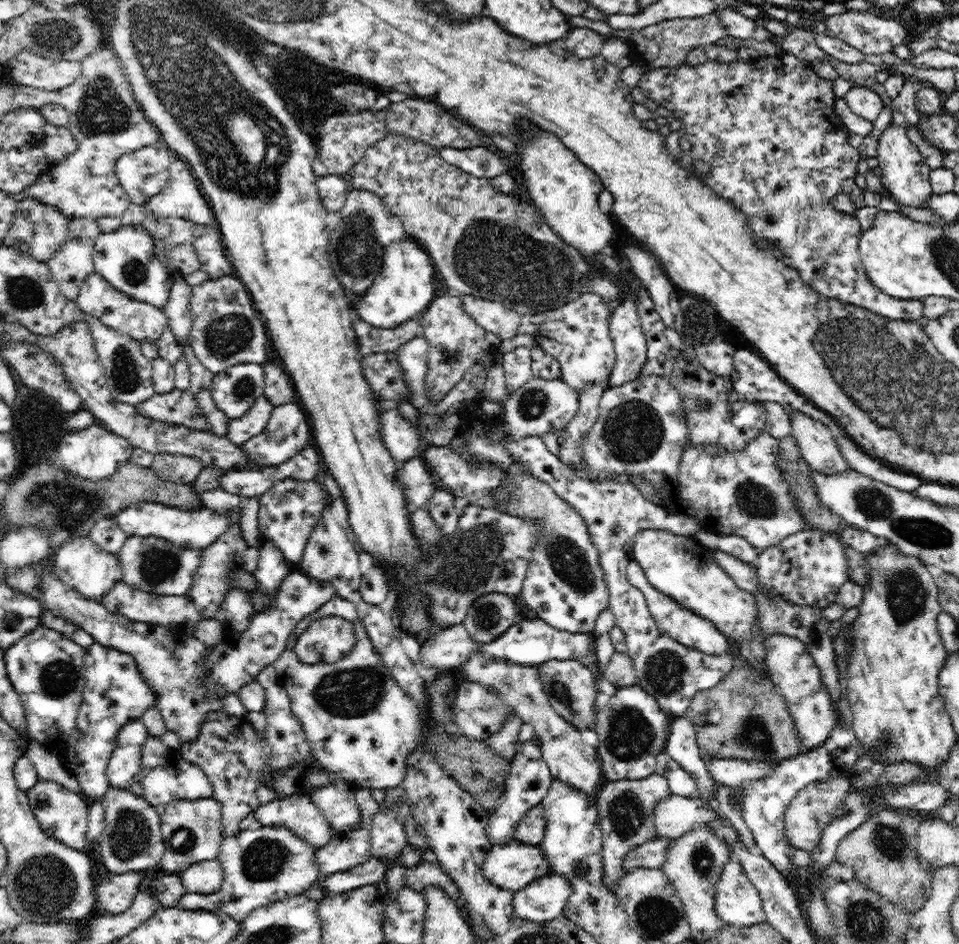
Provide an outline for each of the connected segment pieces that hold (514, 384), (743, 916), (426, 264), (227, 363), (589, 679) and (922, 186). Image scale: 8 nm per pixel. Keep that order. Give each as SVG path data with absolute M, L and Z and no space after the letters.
M517 346L514 350L502 355L502 369L508 396L517 388L520 388L530 377L533 376L531 369L531 349Z
M730 858L716 882L714 909L725 925L755 926L767 923L758 889L738 860Z
M408 236L405 240L391 243L384 250L384 259L380 274L375 276L369 289L366 289L358 306L356 317L368 322L374 328L396 328L406 320L417 318L434 298L434 263L428 251Z
M234 275L209 279L192 287L192 326L187 344L196 358L214 374L235 364L263 365L268 360L269 336L247 288Z
M549 660L540 664L537 669L544 692L548 695L552 709L571 726L583 731L590 722L597 718L596 696L598 685L590 667L584 666L579 660Z
M893 122L880 134L877 140L877 156L882 168L881 182L886 192L900 207L923 208L927 198L933 194L930 184L931 168L912 140L906 135L903 125Z

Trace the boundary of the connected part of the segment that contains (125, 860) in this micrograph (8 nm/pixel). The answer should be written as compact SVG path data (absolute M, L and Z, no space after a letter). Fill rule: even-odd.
M110 787L102 798L106 826L98 839L98 850L104 868L111 875L141 872L149 874L159 868L165 844L160 828L159 809L134 790Z

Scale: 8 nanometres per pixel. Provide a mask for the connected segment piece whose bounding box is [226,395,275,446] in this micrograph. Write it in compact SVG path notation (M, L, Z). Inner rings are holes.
M264 395L259 396L244 416L239 419L228 419L226 437L234 445L242 446L246 440L260 435L260 432L264 432L264 428L268 425L268 419L274 407Z

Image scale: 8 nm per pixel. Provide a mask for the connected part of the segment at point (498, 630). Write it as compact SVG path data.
M488 593L471 604L462 623L476 643L491 643L524 618L517 597Z

